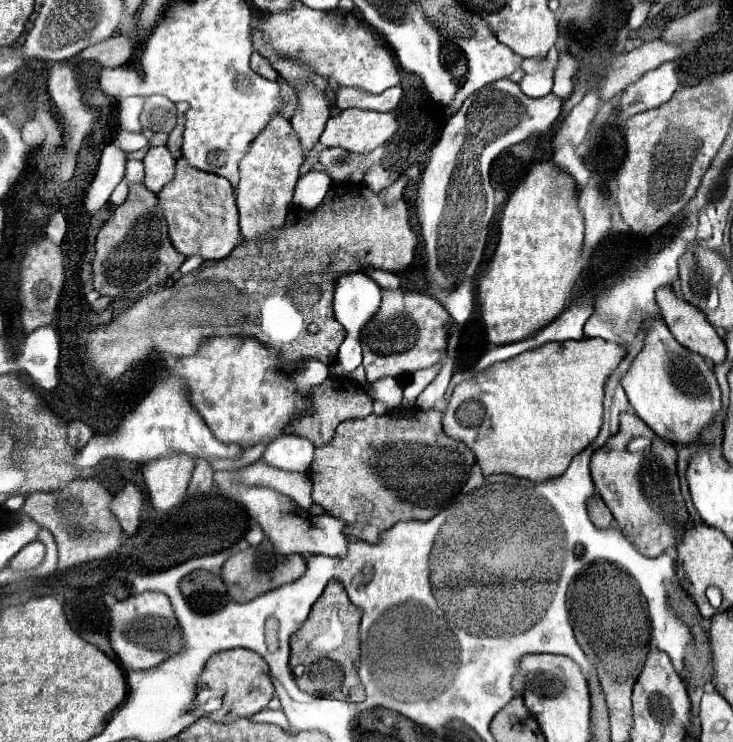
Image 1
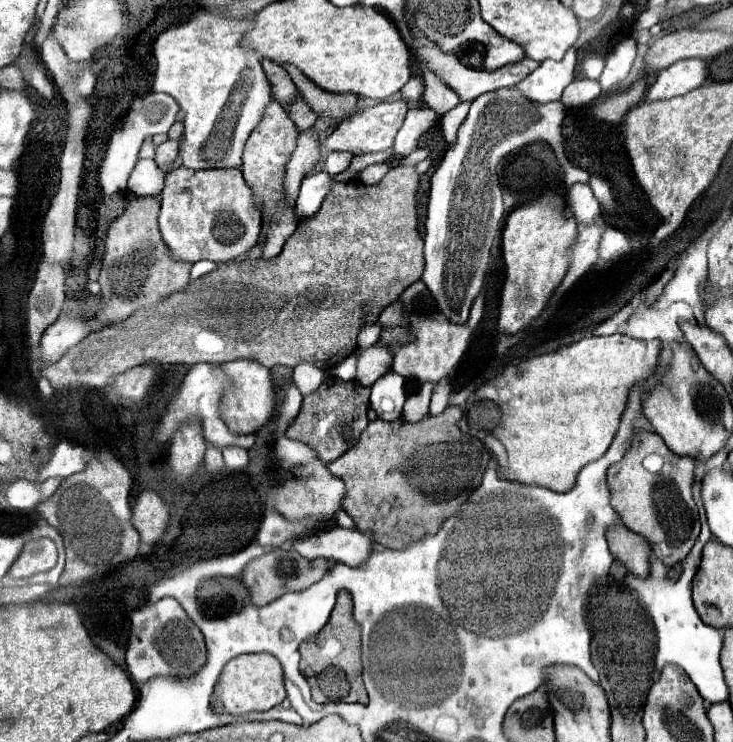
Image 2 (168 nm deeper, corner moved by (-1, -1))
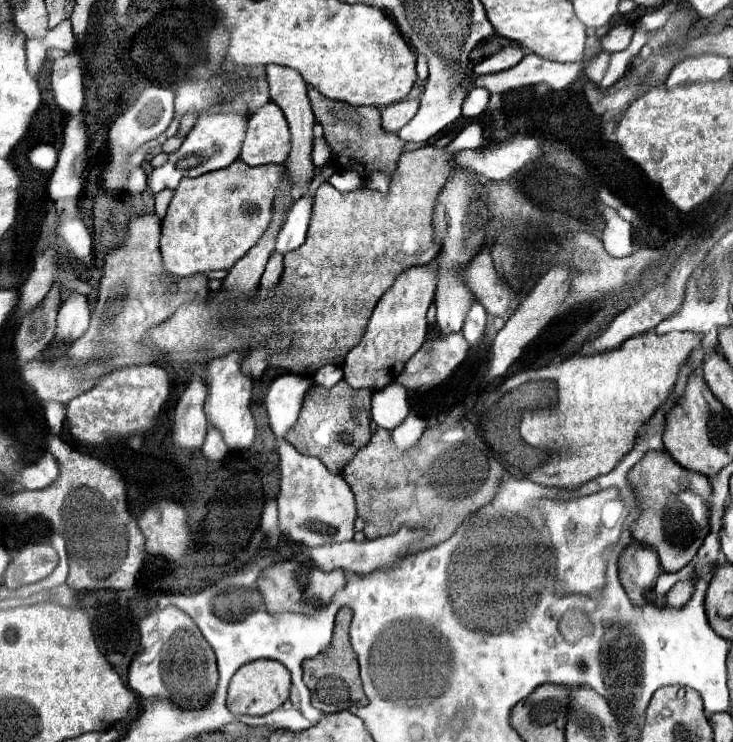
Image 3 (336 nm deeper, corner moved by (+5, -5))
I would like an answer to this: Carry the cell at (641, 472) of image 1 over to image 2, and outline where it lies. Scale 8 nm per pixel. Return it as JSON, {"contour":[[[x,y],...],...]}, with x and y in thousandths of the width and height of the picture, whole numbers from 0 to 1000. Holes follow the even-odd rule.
{"contour":[[[869,581],[869,586],[864,586],[864,602],[858,602],[858,608],[853,611],[853,619],[839,624],[828,635],[834,683],[844,691],[850,708],[861,713],[864,718],[872,718],[874,724],[880,724],[888,735],[891,748],[913,764],[937,751],[956,713],[956,705],[948,694],[945,699],[937,699],[940,697],[937,683],[940,681],[945,683],[945,667],[943,667],[945,632],[948,632],[948,621],[940,616],[926,616],[918,608],[913,608],[896,584]],[[885,611],[899,611],[907,619],[907,627],[899,637],[885,637],[874,627],[877,616]]]}

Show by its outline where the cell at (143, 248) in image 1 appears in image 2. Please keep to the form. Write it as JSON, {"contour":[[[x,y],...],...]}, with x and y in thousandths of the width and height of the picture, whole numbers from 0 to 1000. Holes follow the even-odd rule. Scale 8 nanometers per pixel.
{"contour":[[[187,265],[176,271],[168,290],[162,290],[149,303],[143,344],[135,368],[141,400],[141,416],[132,422],[135,441],[168,433],[181,419],[211,411],[236,392],[255,387],[261,354],[236,349],[236,344],[231,344],[231,333],[225,333],[225,325],[220,322],[214,287],[217,287],[214,265]]]}

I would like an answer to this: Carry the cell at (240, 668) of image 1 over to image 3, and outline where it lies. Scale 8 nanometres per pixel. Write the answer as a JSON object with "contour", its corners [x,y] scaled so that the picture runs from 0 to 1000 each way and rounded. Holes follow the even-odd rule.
{"contour":[[[351,888],[337,896],[332,896],[312,920],[312,939],[310,950],[318,961],[337,961],[337,964],[364,964],[383,953],[394,942],[397,929],[397,907],[392,899],[381,896],[378,891]]]}

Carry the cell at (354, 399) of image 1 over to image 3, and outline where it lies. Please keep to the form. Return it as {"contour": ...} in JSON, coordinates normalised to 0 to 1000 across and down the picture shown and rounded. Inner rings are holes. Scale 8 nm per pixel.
{"contour":[[[471,512],[452,524],[427,519],[413,540],[405,570],[394,578],[392,594],[413,613],[435,616],[452,637],[468,637],[471,627],[506,592],[506,524],[484,527]]]}

